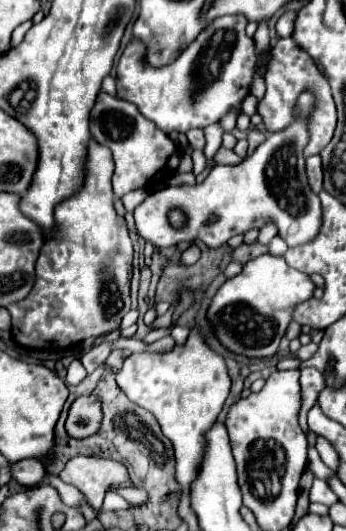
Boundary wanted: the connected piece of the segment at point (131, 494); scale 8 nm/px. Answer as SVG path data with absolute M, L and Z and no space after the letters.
M130 487L130 489L112 489L114 493L118 493L118 495L122 495L122 497L126 497L128 501L132 501L132 503L144 503L142 501L142 497L146 495L144 491L140 491L140 489L134 489L134 487Z

